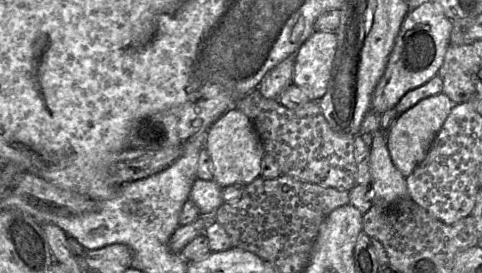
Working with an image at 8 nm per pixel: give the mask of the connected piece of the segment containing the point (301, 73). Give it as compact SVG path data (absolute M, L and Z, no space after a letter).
M314 31L295 54L293 84L310 100L317 102L327 90L336 45L335 32Z

